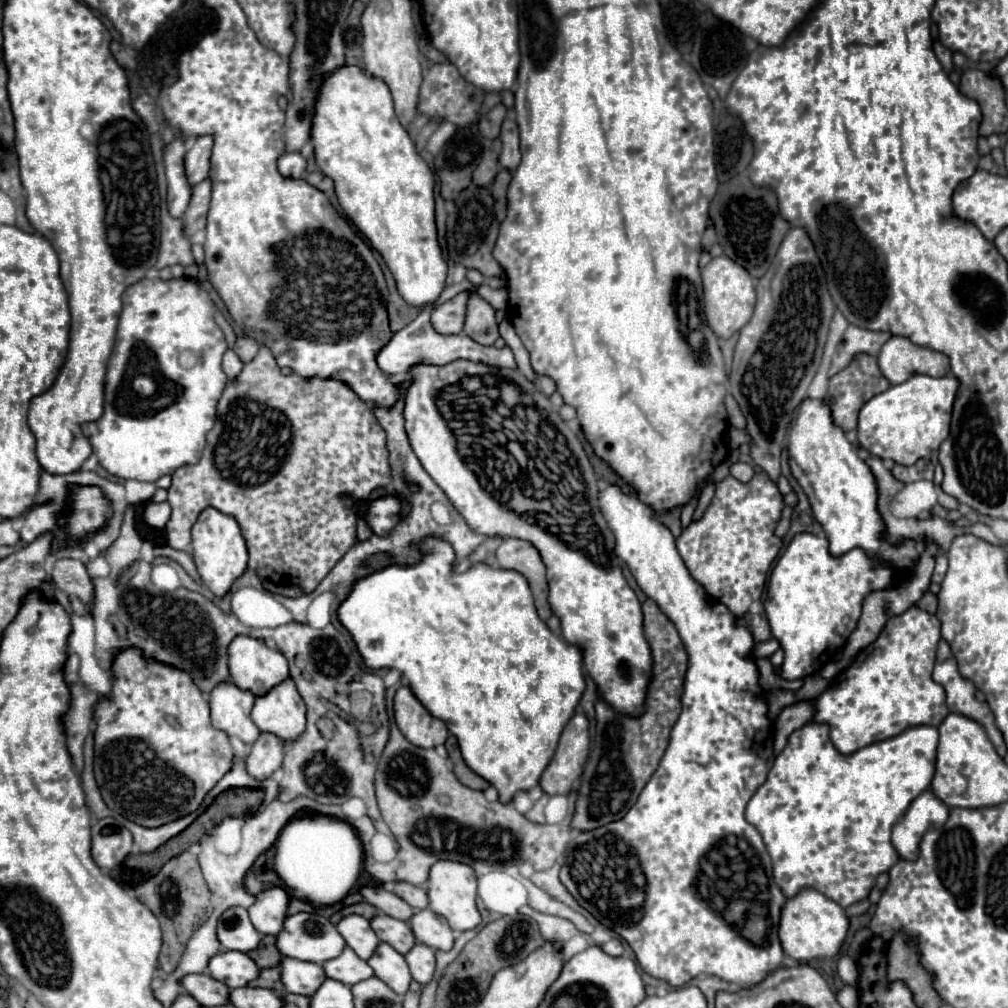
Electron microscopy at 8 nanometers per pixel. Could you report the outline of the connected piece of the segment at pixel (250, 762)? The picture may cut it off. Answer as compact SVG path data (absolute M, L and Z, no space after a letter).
M261 733L259 739L251 745L251 753L247 757L247 771L257 777L265 779L275 773L275 769L283 763L283 749L285 741L273 733Z

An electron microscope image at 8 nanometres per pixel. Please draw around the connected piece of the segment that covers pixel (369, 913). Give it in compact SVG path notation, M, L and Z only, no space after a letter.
M365 901L341 909L341 915L351 915L351 913L357 913L357 915L361 915L361 917L365 917L365 919L371 919L371 917L377 913L377 909L375 909L373 905L369 905L369 903L365 903Z

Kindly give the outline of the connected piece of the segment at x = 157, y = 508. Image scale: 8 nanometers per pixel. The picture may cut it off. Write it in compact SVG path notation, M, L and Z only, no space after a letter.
M167 501L163 503L147 503L145 511L143 511L145 521L155 527L155 529L163 529L171 517L171 507Z

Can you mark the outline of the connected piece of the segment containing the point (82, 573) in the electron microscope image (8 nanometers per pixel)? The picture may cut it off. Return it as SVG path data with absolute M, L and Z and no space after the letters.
M57 559L53 565L53 585L61 591L63 599L67 597L69 609L75 615L91 613L93 605L93 581L87 575L87 569L77 559Z

